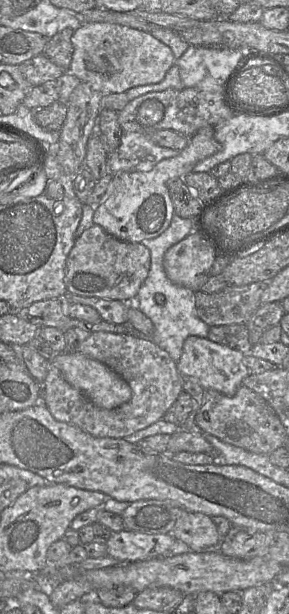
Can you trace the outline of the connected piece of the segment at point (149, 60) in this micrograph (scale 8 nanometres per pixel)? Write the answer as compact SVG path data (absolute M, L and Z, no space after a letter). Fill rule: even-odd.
M83 23L74 31L71 41L73 55L66 73L76 76L81 82L89 84L92 89L102 94L123 93L132 87L159 83L164 79L167 71L176 64L172 50L150 33L119 24Z

